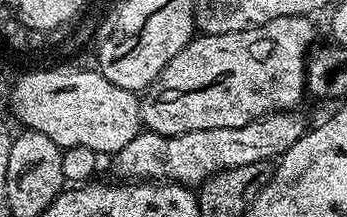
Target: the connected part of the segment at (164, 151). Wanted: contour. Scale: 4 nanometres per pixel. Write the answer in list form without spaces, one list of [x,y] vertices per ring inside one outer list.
[[[298,109],[273,111],[256,121],[248,121],[248,125],[236,125],[236,129],[196,129],[179,135],[161,135],[142,129],[124,149],[113,152],[112,159],[118,162],[118,171],[122,174],[119,176],[123,180],[165,181],[194,189],[221,171],[252,165],[252,161],[281,159],[308,130],[308,122],[300,112]]]

